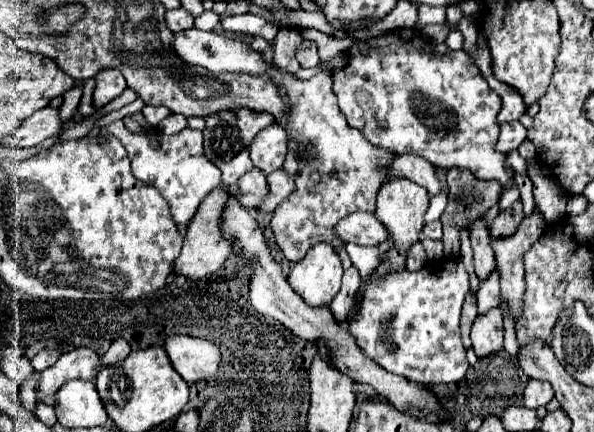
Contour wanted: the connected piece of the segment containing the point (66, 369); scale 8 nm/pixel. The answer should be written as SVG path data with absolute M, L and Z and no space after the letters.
M79 346L73 348L71 352L61 354L61 358L49 366L49 370L41 372L41 380L37 390L41 396L53 394L57 386L63 386L69 380L81 378L81 380L93 380L97 374L97 366L101 362L101 356L89 348L89 346Z

